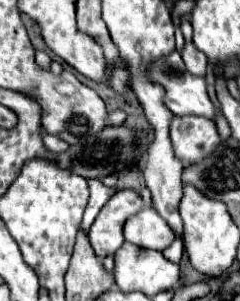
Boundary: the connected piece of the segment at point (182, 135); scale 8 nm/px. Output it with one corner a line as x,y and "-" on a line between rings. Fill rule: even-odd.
174,116
170,124
170,140
174,146
174,154
190,164
200,162
206,154
214,152
220,136
216,124
202,116

